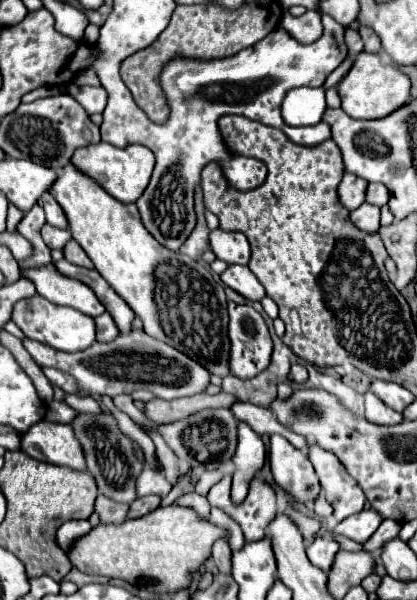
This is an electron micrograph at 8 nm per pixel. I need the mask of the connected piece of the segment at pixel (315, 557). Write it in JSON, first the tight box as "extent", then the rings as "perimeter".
{"extent":[305,538,339,572],"perimeter":[[[315,538],[315,542],[307,546],[305,552],[313,566],[321,568],[323,572],[329,572],[337,550],[339,550],[339,544],[333,538]]]}

